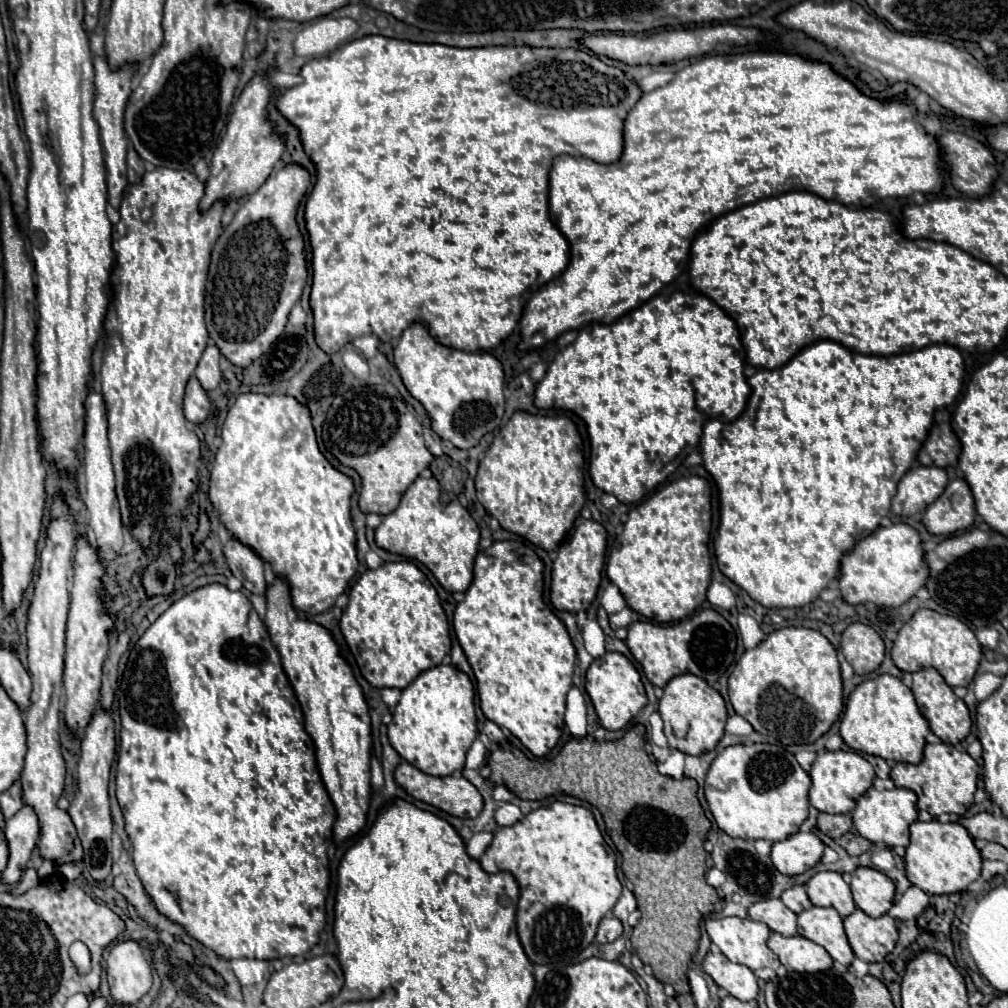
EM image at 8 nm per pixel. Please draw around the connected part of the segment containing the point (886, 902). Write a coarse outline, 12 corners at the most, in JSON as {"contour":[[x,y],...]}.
{"contour":[[866,866],[852,872],[856,906],[884,916],[896,896],[884,872]]}

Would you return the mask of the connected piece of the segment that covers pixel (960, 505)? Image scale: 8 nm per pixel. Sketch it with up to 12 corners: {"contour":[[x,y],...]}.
{"contour":[[956,478],[926,508],[932,534],[954,534],[972,526],[974,496]]}

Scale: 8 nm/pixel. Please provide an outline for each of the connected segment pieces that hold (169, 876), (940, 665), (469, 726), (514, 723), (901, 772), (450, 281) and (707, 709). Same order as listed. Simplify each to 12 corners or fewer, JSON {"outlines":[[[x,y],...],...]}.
{"outlines":[[[176,600],[120,682],[156,908],[306,954],[334,804],[252,602]],[[918,610],[898,632],[902,672],[968,686],[982,650],[958,618]],[[424,670],[388,738],[418,770],[450,776],[478,736],[474,686]],[[524,542],[480,550],[454,610],[486,718],[534,756],[576,650]],[[948,744],[920,764],[898,762],[892,780],[918,794],[918,810],[964,814],[978,764]],[[352,40],[278,98],[316,344],[508,338],[618,162],[578,48]],[[680,674],[658,712],[670,748],[716,748],[728,718],[706,680]]]}

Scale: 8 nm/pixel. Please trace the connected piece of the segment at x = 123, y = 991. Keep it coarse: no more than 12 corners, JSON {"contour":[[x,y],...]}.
{"contour":[[136,940],[116,942],[106,960],[110,992],[136,1004],[152,968]]}

